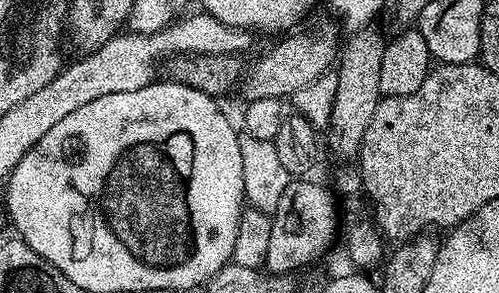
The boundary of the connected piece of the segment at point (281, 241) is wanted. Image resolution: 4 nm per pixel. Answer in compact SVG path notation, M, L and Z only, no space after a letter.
M293 180L285 192L281 192L281 204L277 204L271 215L269 252L265 252L263 261L266 273L294 275L295 270L305 269L322 250L330 248L335 229L340 229L336 195L330 189L327 191L325 187L307 181L311 180Z

